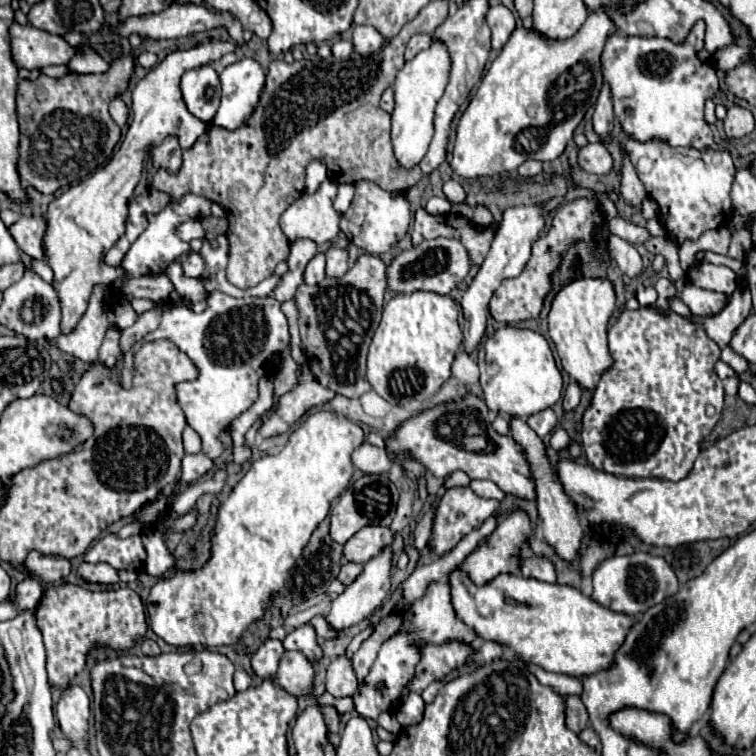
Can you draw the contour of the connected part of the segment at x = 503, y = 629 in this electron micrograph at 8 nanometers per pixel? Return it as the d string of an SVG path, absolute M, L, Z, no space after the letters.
M462 571L450 573L452 605L456 617L474 627L484 641L498 641L520 653L526 663L534 663L552 673L588 677L614 665L618 645L626 641L634 617L614 613L598 605L592 597L568 585L550 585L522 575L498 575L484 587L474 585Z

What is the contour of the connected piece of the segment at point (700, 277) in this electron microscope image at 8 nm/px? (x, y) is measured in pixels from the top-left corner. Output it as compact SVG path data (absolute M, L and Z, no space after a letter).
M700 261L696 263L690 271L688 277L694 285L698 285L700 289L712 289L716 292L734 292L738 287L738 277L736 273L726 267L726 265L712 265L708 261Z

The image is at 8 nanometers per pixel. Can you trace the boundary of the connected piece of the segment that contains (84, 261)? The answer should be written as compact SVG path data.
M208 41L200 47L194 47L192 51L174 51L170 53L162 63L158 63L132 91L132 109L134 109L134 121L126 133L126 139L120 145L120 151L110 159L110 163L96 171L92 177L84 179L80 185L70 187L66 193L62 193L60 197L56 197L54 201L50 201L48 205L48 231L44 237L44 249L46 249L46 261L48 265L54 269L54 289L62 301L62 333L68 333L78 319L86 313L88 307L88 299L92 293L92 287L96 283L102 285L112 285L112 281L126 277L126 271L121 267L108 267L104 263L104 253L108 251L108 247L112 247L120 235L124 233L124 225L126 225L126 213L128 213L128 197L132 195L134 187L140 181L142 175L142 163L146 153L156 145L162 143L162 139L166 135L176 135L180 139L182 149L190 149L194 145L194 141L198 141L198 137L202 137L202 133L206 133L208 125L204 121L198 121L198 117L194 117L182 97L180 97L180 77L184 71L194 69L198 65L206 65L206 63L214 63L218 61L222 55L234 51L232 43L220 43L220 41Z

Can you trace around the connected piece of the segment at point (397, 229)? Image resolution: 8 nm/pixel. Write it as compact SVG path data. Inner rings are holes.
M358 181L356 183L356 195L352 199L350 209L342 215L340 229L360 249L364 249L370 255L382 255L392 249L408 231L410 225L410 201L406 197L406 191L392 193L382 189L380 185L374 185L374 181Z

